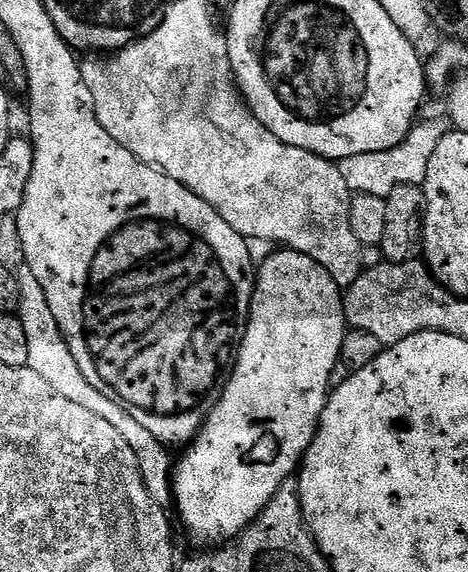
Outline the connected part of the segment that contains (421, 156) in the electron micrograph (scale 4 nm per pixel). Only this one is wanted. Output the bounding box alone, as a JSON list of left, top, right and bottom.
[339,118,450,199]

